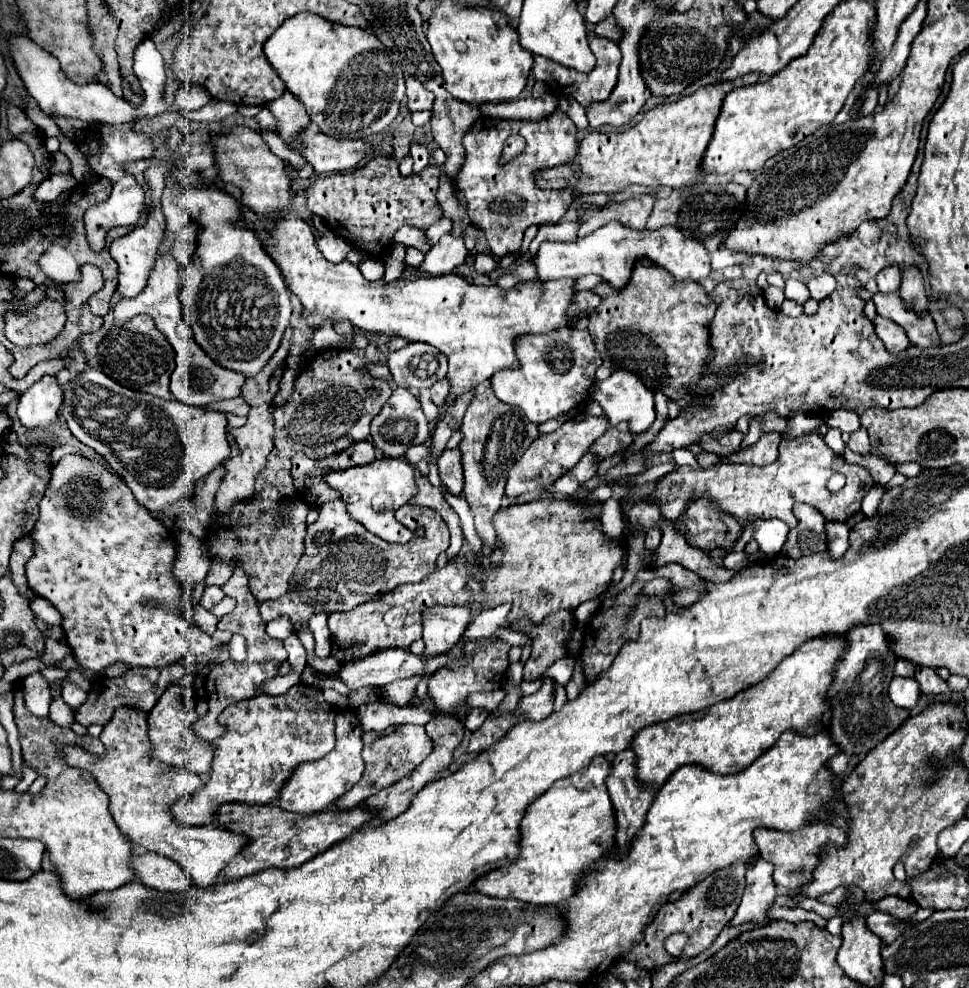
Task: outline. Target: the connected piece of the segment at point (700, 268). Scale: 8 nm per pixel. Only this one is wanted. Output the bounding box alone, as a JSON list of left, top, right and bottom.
[534,222,710,288]

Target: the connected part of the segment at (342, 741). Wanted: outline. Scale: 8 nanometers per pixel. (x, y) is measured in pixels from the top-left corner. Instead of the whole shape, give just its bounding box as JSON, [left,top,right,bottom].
[276,708,364,814]

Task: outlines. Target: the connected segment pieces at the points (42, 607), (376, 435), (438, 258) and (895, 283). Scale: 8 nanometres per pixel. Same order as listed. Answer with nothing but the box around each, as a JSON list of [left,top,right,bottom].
[[30,596,62,626],[372,388,430,458],[420,232,468,276],[876,264,902,292]]

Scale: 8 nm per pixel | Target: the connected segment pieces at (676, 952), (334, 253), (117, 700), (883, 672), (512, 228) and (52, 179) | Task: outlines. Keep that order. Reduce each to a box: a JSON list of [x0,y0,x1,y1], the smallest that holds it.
[[666,934,688,956],[316,230,353,264],[74,664,184,726],[828,626,910,758],[456,108,576,258],[36,174,74,202]]

